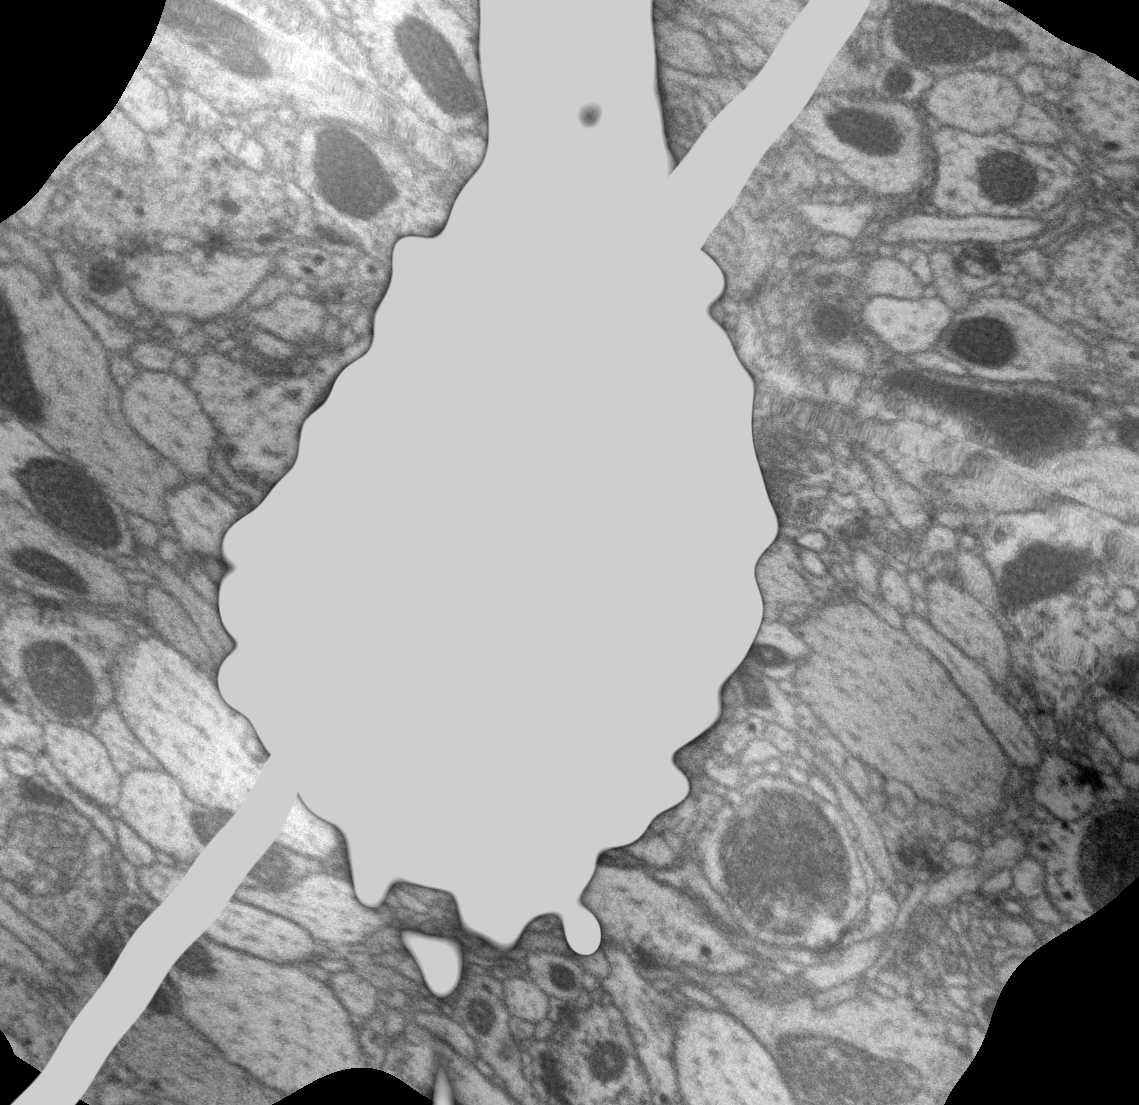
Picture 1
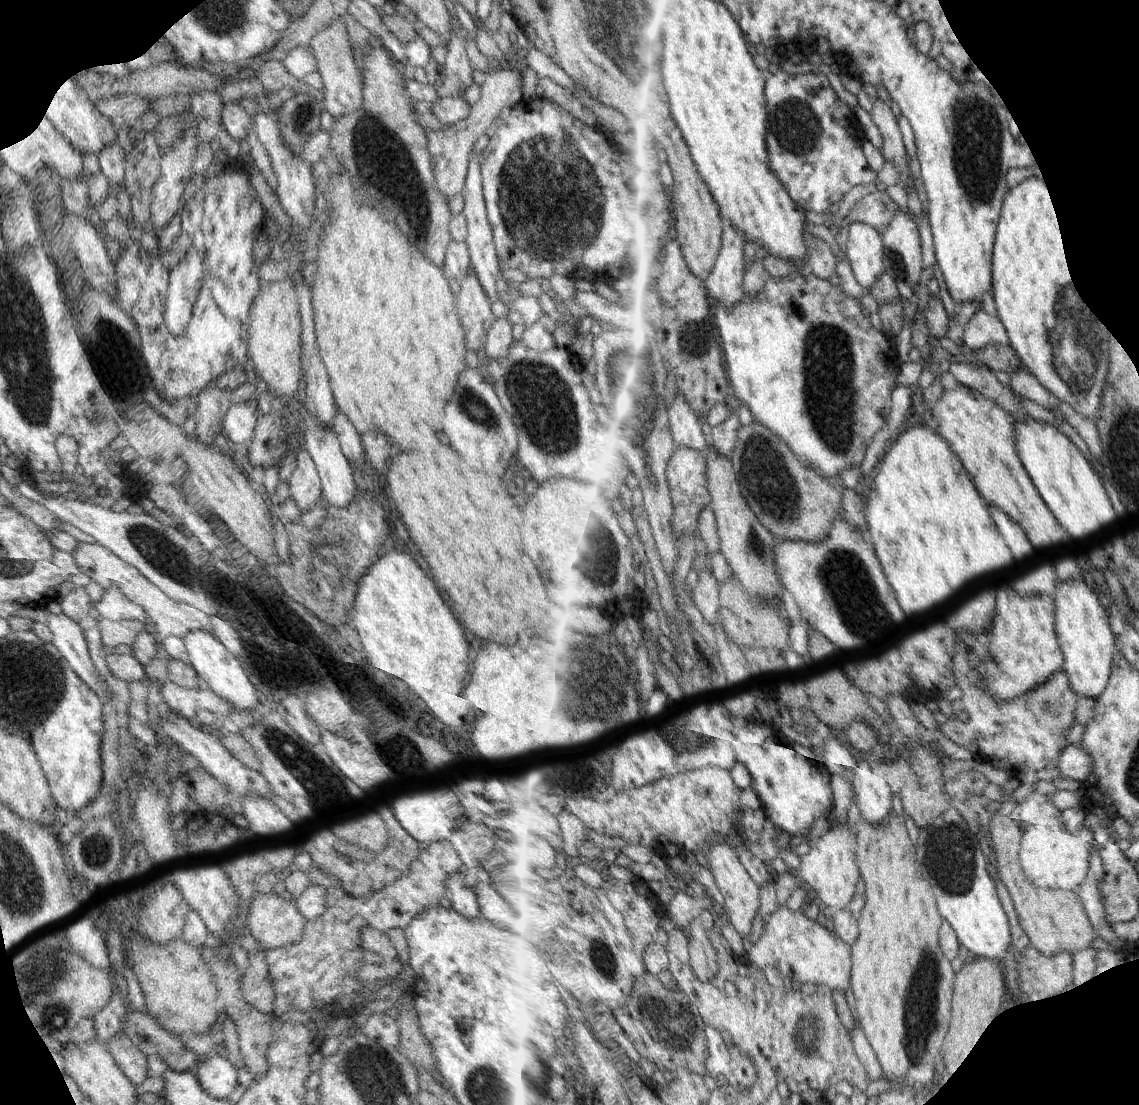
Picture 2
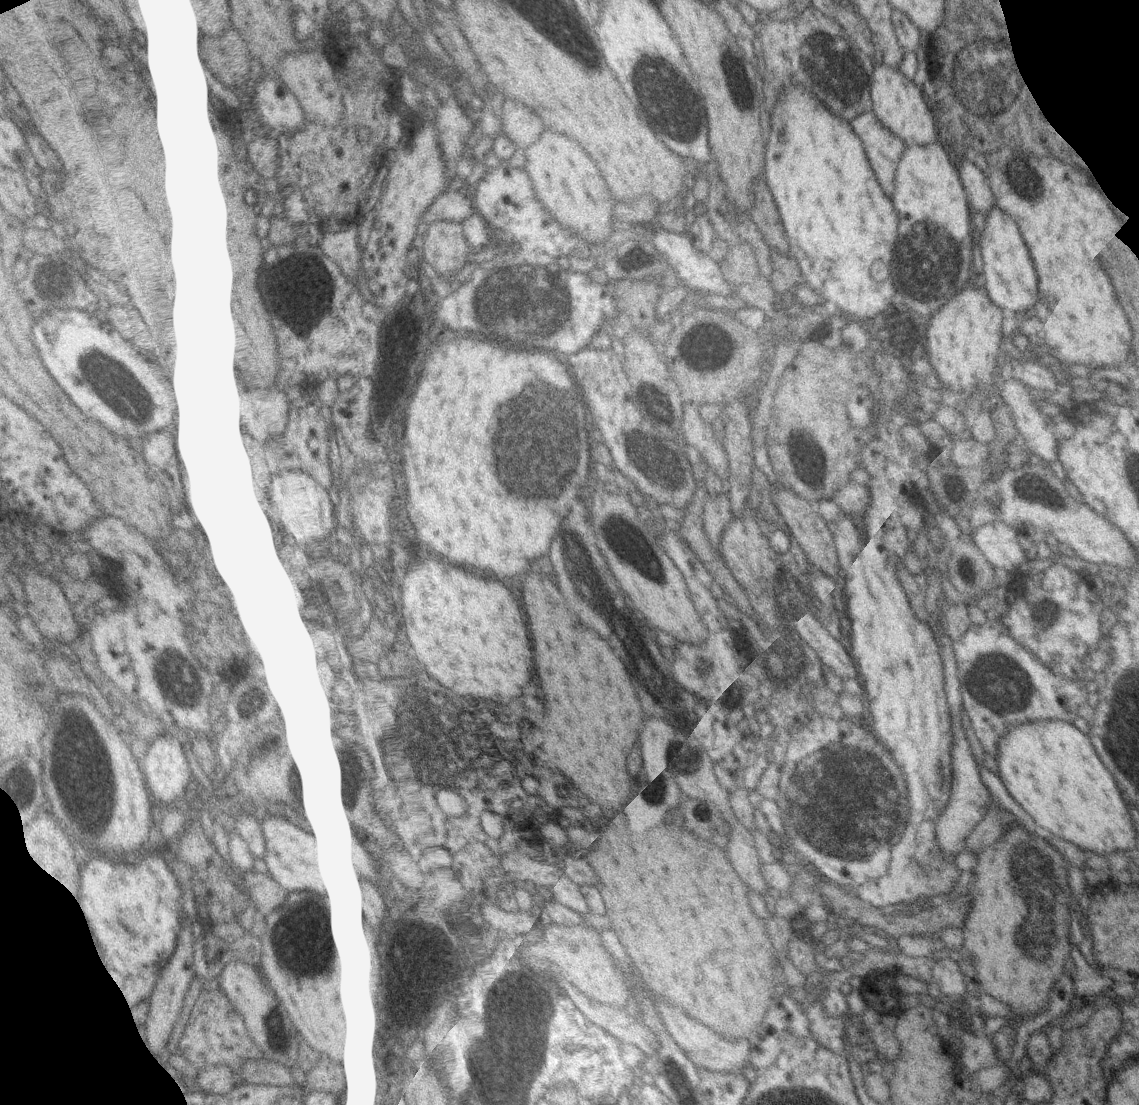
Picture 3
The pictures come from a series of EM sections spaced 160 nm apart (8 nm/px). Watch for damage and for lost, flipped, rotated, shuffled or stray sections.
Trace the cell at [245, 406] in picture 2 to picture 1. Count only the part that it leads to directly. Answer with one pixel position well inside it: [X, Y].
[938, 536]

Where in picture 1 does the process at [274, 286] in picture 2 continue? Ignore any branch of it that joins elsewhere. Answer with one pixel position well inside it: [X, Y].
[962, 619]

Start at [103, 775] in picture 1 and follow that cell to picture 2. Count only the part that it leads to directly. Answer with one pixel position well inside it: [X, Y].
[1086, 642]

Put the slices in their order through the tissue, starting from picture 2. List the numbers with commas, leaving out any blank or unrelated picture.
2, 1, 3

